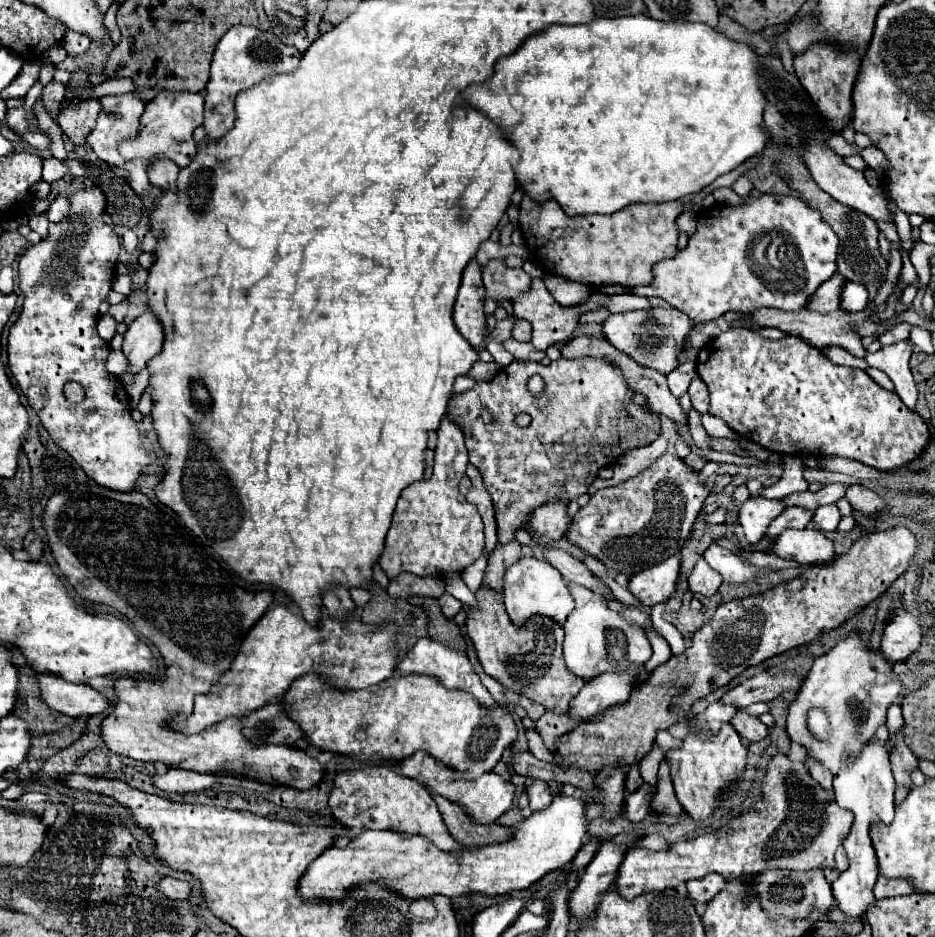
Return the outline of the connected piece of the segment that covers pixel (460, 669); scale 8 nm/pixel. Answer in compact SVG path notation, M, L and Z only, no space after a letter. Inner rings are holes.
M422 638L414 644L414 648L398 662L392 678L400 678L400 676L406 676L406 674L420 674L420 676L432 676L436 678L446 690L462 690L462 692L468 692L480 706L496 706L494 698L490 696L490 692L482 686L480 678L476 676L476 672L472 670L472 664L470 660L462 654L462 652L456 652L456 650L450 650L446 646L442 646L440 642L434 642L430 638Z

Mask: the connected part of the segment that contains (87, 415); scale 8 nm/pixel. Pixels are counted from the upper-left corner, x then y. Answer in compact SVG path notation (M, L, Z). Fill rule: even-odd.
M88 186L72 192L68 196L68 202L70 212L64 222L50 224L48 236L30 246L20 258L18 284L24 294L24 304L18 320L12 324L8 334L8 368L12 350L12 376L16 378L22 394L28 398L28 404L38 412L42 426L48 430L52 440L62 446L62 450L66 450L96 484L118 492L130 492L134 490L142 468L150 464L150 458L142 446L138 424L130 416L130 400L124 384L104 368L110 352L108 342L104 342L96 332L98 308L112 290L120 238L114 228L102 220L106 198L98 186ZM70 380L82 384L86 390L86 398L78 404L68 402L64 396L64 384Z

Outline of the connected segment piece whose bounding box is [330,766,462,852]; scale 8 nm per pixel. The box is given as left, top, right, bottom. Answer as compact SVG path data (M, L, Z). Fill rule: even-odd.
M388 766L370 768L370 776L366 772L336 774L336 784L330 794L330 810L334 818L350 830L352 838L360 836L364 830L394 830L406 836L424 836L444 852L462 852L462 846L446 830L432 794L424 786L418 786L418 782L398 778Z

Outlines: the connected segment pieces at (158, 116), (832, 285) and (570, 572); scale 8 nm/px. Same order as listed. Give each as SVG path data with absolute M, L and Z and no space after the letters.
M158 94L154 102L148 102L144 108L144 114L140 118L140 128L136 138L122 140L118 144L118 152L124 160L136 160L136 158L152 158L152 156L164 156L176 162L180 168L188 166L192 158L196 156L194 138L192 132L198 128L204 120L204 98L202 94Z
M838 272L834 274L834 278L826 280L806 302L806 310L814 310L818 314L830 314L834 310L840 308L840 292L842 292L842 284L846 282L846 278L842 278Z
M538 544L538 546L542 548L546 560L548 560L554 568L560 570L560 574L564 576L566 582L580 584L580 586L584 586L584 588L588 588L588 590L592 590L592 592L596 592L596 594L602 594L602 596L606 596L606 598L610 598L610 600L616 600L616 598L612 596L610 588L608 588L602 580L598 580L598 578L586 568L584 562L572 558L570 554L562 552L562 550L554 550L554 548L542 546L542 544Z

